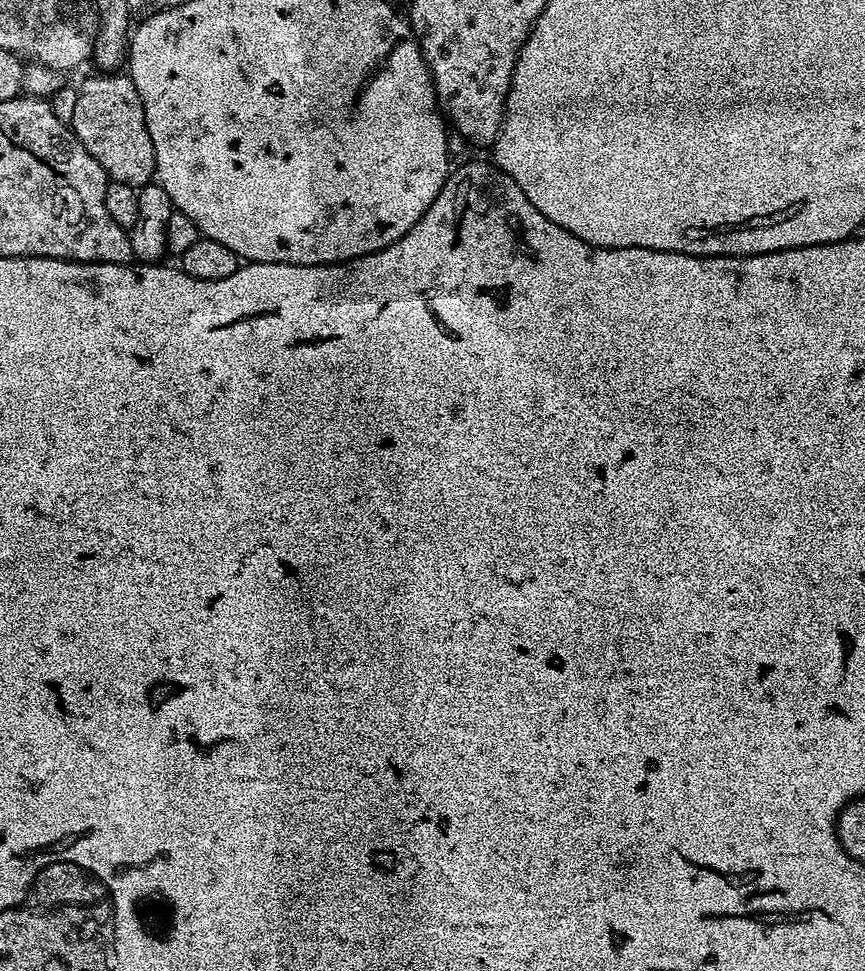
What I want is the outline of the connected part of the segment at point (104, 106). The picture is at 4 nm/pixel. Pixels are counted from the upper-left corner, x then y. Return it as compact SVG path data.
M96 74L100 76L92 76L89 80L84 80L80 84L80 89L76 92L76 101L72 104L72 120L70 116L70 127L73 134L78 138L78 142L82 142L82 146L86 146L86 150L90 150L90 154L94 158L94 162L98 162L98 166L102 166L104 173L108 175L111 182L122 182L122 186L130 186L137 190L146 184L153 183L156 175L156 159L154 158L154 142L150 142L150 134L146 130L146 114L142 106L142 98L138 98L138 90L134 86L131 76L127 74Z

